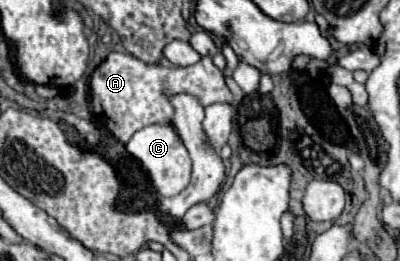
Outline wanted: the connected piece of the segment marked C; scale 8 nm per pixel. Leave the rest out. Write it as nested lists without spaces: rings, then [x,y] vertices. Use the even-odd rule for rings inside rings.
[[[157,123],[157,125],[139,129],[129,141],[129,153],[135,159],[139,159],[141,165],[147,169],[147,173],[161,197],[177,195],[179,191],[183,191],[183,187],[187,187],[187,183],[191,179],[191,157],[171,123]]]

